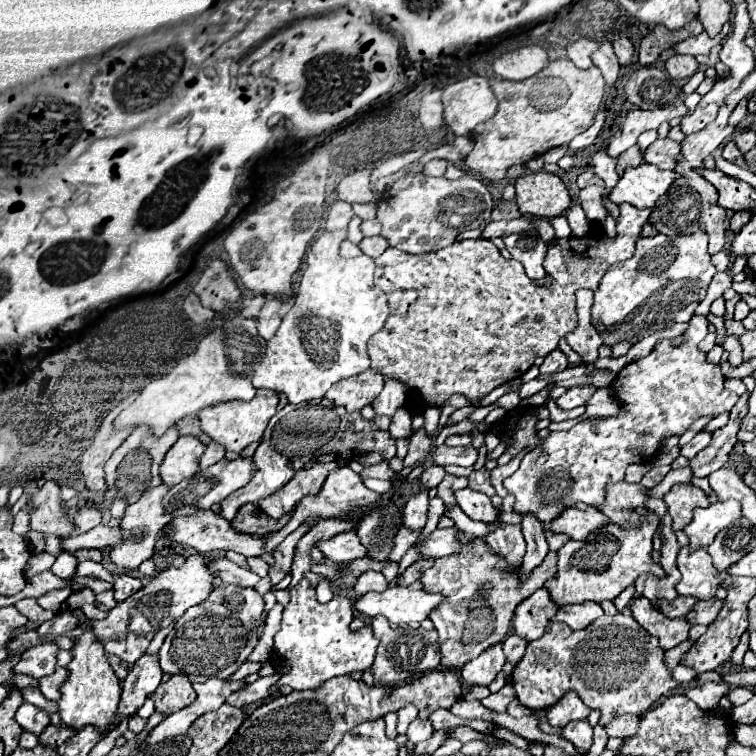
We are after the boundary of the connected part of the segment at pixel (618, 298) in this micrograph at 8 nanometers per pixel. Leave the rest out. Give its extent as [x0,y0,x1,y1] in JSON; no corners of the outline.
[592,228,716,346]

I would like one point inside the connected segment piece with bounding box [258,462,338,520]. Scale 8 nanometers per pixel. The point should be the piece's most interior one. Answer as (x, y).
(306, 481)

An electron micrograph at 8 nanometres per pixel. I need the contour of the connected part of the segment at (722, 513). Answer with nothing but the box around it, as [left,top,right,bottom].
[684,500,742,550]

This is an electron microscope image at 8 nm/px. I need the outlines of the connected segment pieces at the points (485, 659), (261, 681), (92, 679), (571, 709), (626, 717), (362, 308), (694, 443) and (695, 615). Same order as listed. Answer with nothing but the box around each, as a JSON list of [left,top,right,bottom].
[[460,644,506,686],[228,674,280,706],[58,610,120,730],[546,690,590,728],[606,714,640,738],[252,230,388,404],[680,430,712,458],[686,598,722,624]]

